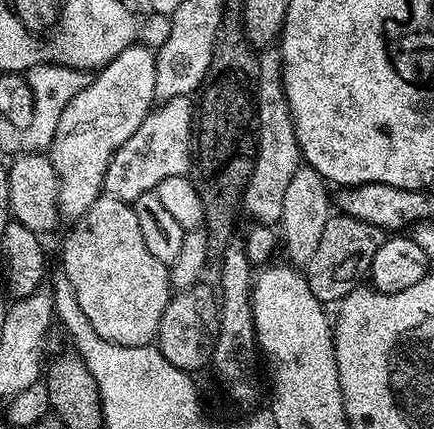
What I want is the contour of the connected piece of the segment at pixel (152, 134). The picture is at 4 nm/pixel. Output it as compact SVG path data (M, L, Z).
M189 97L167 98L151 109L150 115L120 144L120 148L112 156L108 164L108 172L104 176L105 193L116 196L120 200L133 203L141 194L157 191L160 180L168 180L168 176L189 175L192 170L192 135L196 130L196 106Z

